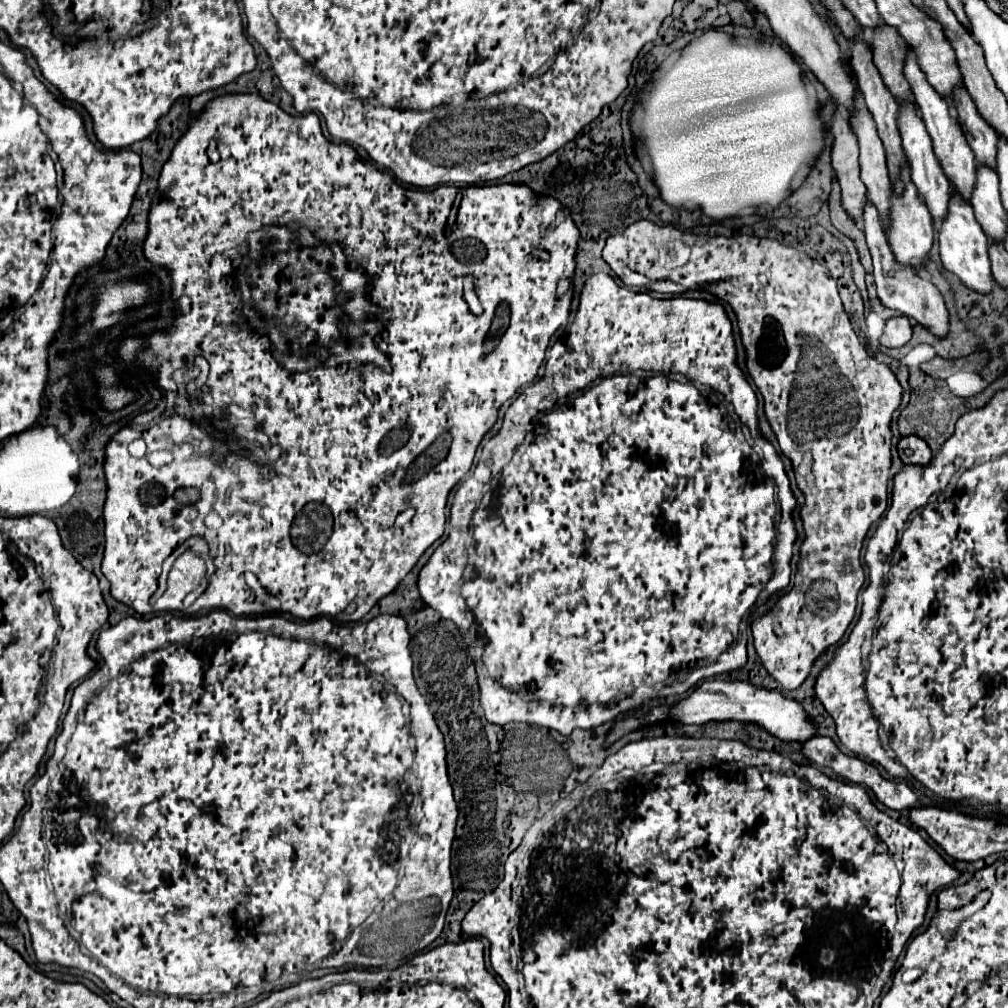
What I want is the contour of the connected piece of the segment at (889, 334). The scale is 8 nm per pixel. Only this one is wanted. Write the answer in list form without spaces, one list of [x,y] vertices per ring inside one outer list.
[[[899,315],[899,317],[891,317],[885,323],[883,335],[881,335],[881,345],[883,347],[903,347],[913,335],[911,323],[907,317]]]

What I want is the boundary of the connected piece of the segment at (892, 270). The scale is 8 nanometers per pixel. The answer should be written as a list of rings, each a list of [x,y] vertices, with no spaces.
[[[865,199],[865,211],[863,211],[863,219],[865,219],[865,235],[867,235],[867,245],[873,257],[873,275],[875,275],[875,285],[877,285],[877,295],[881,299],[881,303],[887,309],[899,311],[907,317],[913,317],[917,323],[929,327],[935,335],[947,335],[947,309],[943,305],[943,297],[937,291],[937,287],[923,279],[921,275],[913,275],[913,271],[909,271],[909,267],[901,267],[901,263],[897,263],[893,259],[893,251],[889,251],[889,243],[885,237],[885,231],[881,227],[881,219],[877,215],[877,209],[873,207],[873,203],[869,203],[869,199]]]

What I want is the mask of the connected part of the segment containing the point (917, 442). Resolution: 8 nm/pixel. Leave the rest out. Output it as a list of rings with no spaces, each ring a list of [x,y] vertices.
[[[903,435],[897,443],[897,451],[903,463],[927,465],[931,461],[931,451],[927,443],[923,443],[917,435]]]

